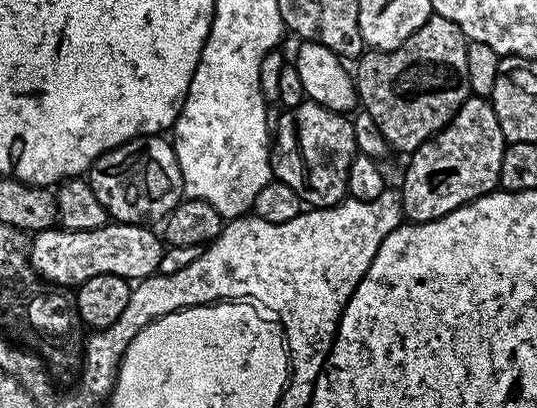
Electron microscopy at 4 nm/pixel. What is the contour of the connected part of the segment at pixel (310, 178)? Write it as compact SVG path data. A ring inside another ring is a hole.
M306 100L301 106L291 107L280 118L280 123L274 126L274 141L270 146L272 156L272 172L275 181L282 184L290 184L294 192L298 192L301 203L312 208L336 206L345 201L348 194L348 173L351 162L358 153L356 137L352 127L351 117L334 112L325 106L319 106L317 102Z

